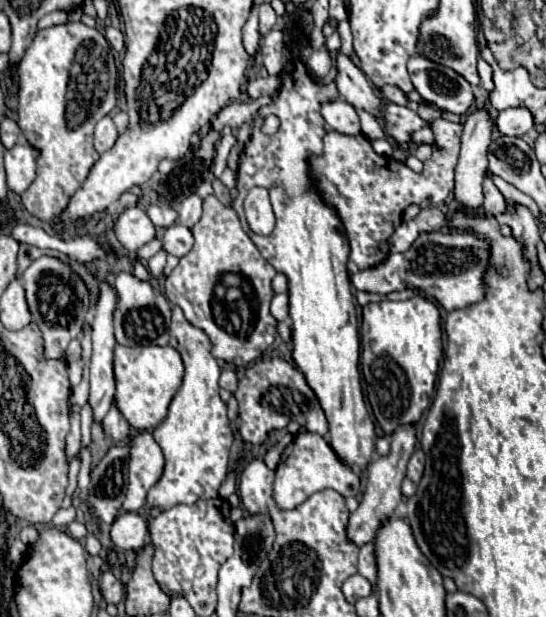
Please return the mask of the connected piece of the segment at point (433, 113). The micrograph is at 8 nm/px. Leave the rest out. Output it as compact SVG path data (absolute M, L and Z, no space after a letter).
M427 102L420 104L417 113L425 121L432 122L442 116L442 111L435 105Z

